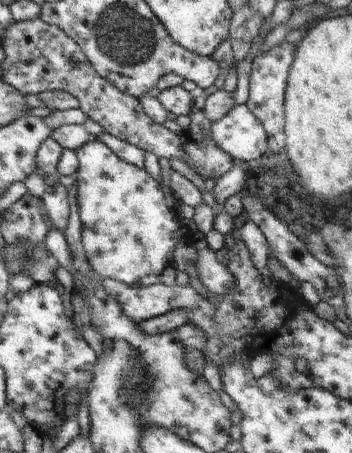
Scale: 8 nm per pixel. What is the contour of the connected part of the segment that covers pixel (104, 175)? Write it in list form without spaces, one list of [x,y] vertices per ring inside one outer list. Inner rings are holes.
[[[93,140],[83,144],[75,150],[75,156],[79,160],[77,174],[73,176],[77,180],[77,208],[79,208],[79,220],[81,220],[81,246],[83,254],[87,258],[87,264],[93,268],[95,276],[99,278],[111,278],[119,280],[127,286],[147,288],[157,284],[157,276],[169,266],[173,258],[173,250],[179,244],[179,240],[195,242],[195,234],[183,234],[181,232],[181,218],[173,208],[165,206],[165,196],[161,192],[161,184],[155,182],[145,168],[137,168],[133,164],[123,162],[107,144]]]

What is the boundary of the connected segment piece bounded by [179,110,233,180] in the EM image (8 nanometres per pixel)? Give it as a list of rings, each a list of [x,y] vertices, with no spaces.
[[[193,110],[191,114],[191,124],[189,128],[179,136],[181,152],[183,152],[183,162],[201,178],[221,178],[233,168],[233,158],[229,158],[223,150],[213,146],[209,136],[209,122],[203,116],[201,110]]]

